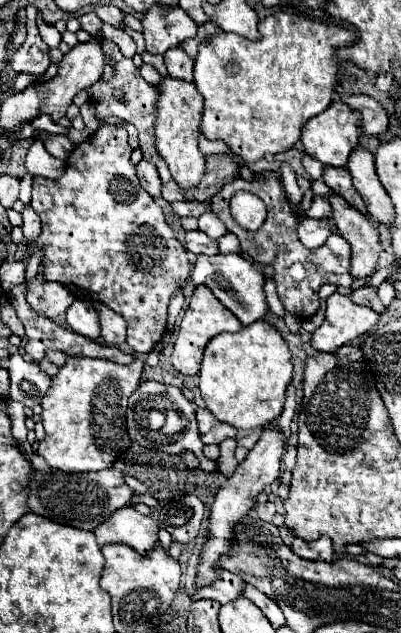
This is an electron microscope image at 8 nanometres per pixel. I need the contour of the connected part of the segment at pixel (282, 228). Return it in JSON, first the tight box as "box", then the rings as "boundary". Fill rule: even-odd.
{"box":[211,172,353,318],"boundary":[[[259,172],[255,180],[243,180],[237,178],[231,184],[225,184],[213,198],[211,198],[211,210],[221,218],[221,222],[227,226],[229,232],[233,232],[239,242],[241,250],[247,252],[253,260],[261,262],[263,266],[273,268],[273,280],[277,284],[277,294],[281,304],[287,312],[295,314],[297,318],[311,318],[319,310],[319,288],[323,284],[339,284],[339,286],[351,286],[353,276],[349,274],[349,262],[351,262],[351,248],[345,242],[343,236],[337,232],[325,242],[325,246],[317,250],[307,250],[301,246],[297,238],[297,226],[301,222],[301,216],[295,214],[293,204],[285,196],[283,182],[277,172]],[[237,190],[247,190],[255,196],[259,196],[267,206],[267,222],[257,232],[247,232],[237,222],[233,222],[229,214],[229,200]]]}

